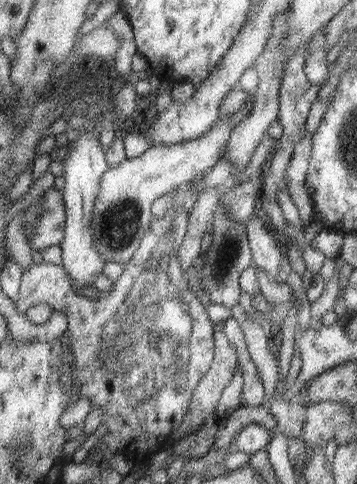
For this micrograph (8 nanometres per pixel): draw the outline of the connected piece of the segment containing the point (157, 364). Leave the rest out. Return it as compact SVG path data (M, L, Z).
M175 200L173 208L170 208L165 215L160 217L153 217L151 219L151 228L146 231L144 239L140 242L140 247L136 250L134 257L125 265L123 273L119 276L118 280L113 283L109 292L100 293L76 293L72 289L72 283L70 279L64 277L65 267L63 264L56 265L52 263L46 263L45 261L39 264L32 264L30 268L24 271L24 275L21 279L21 292L19 293L18 300L16 302L17 308L26 313L30 308L41 303L51 305L55 311L63 311L66 314L68 320L67 334L70 338L71 349L75 355L75 363L77 369L78 379L81 383L80 397L90 399L92 408L101 407L106 413L103 416L102 423L106 425L108 429L107 434L102 437L102 441L98 443L96 450L92 451L94 455L94 464L101 464L102 461L108 461L116 455L122 455L126 459L130 459L137 463L146 462L147 458L161 451L170 442L170 437L185 420L185 417L189 413L191 400L193 399L194 390L201 383L201 379L209 372L209 369L214 363L215 357L215 324L210 321L210 315L208 315L207 306L203 304L203 301L197 296L195 291L190 287L190 278L188 271L183 268L181 264L181 257L179 252L181 251L181 245L185 241L186 233L188 233L188 224L190 211L185 211L182 206L181 200Z

